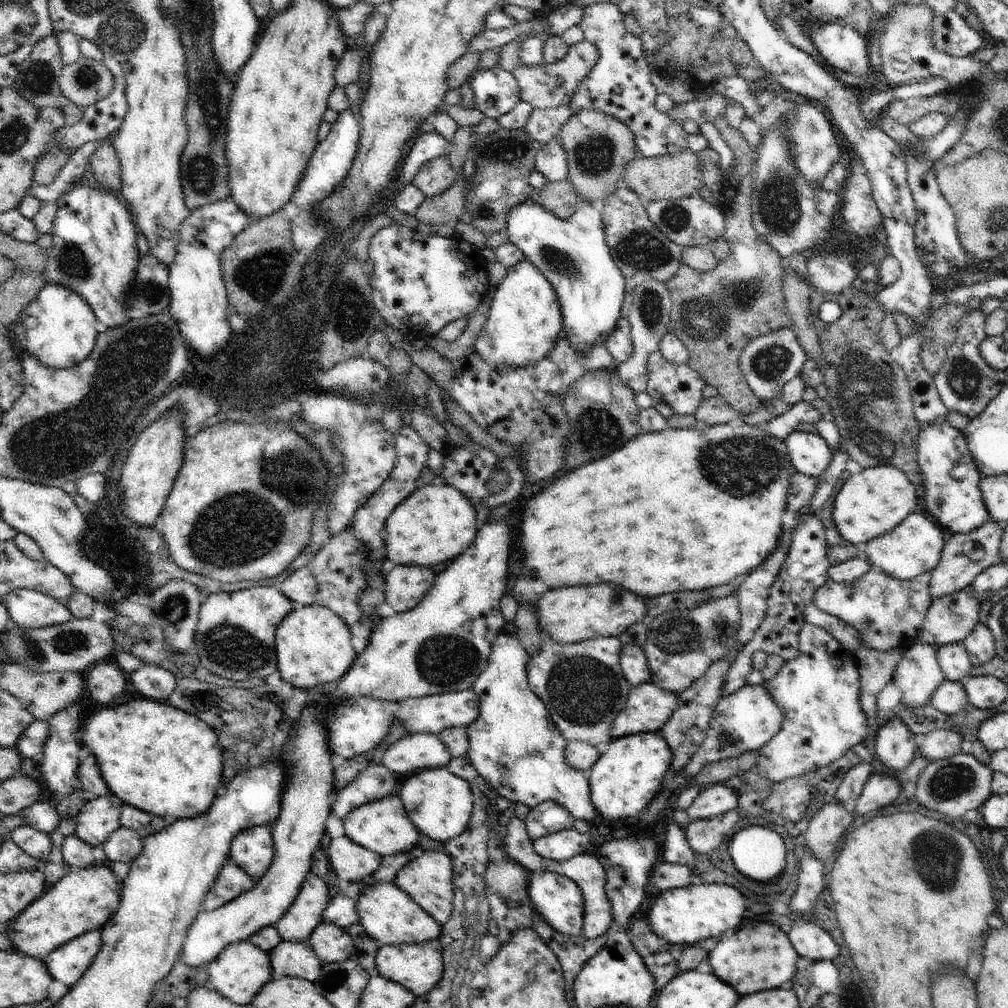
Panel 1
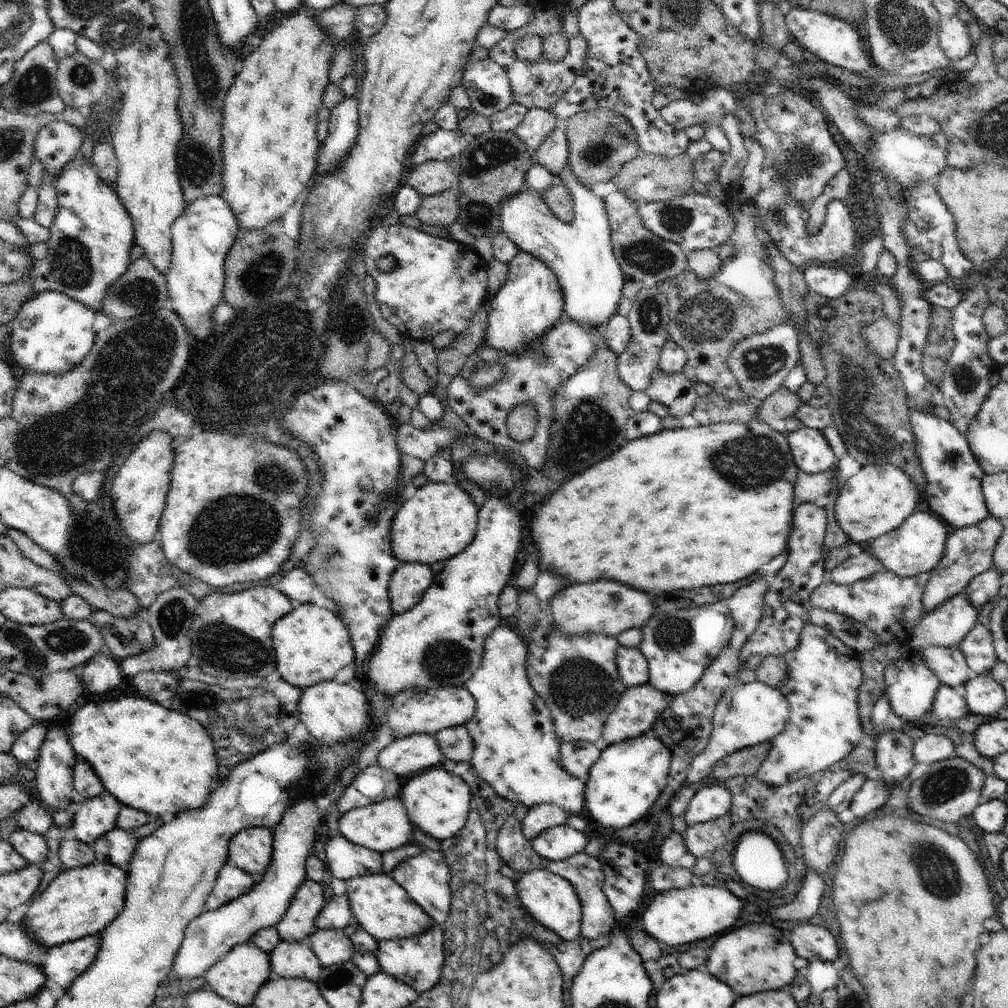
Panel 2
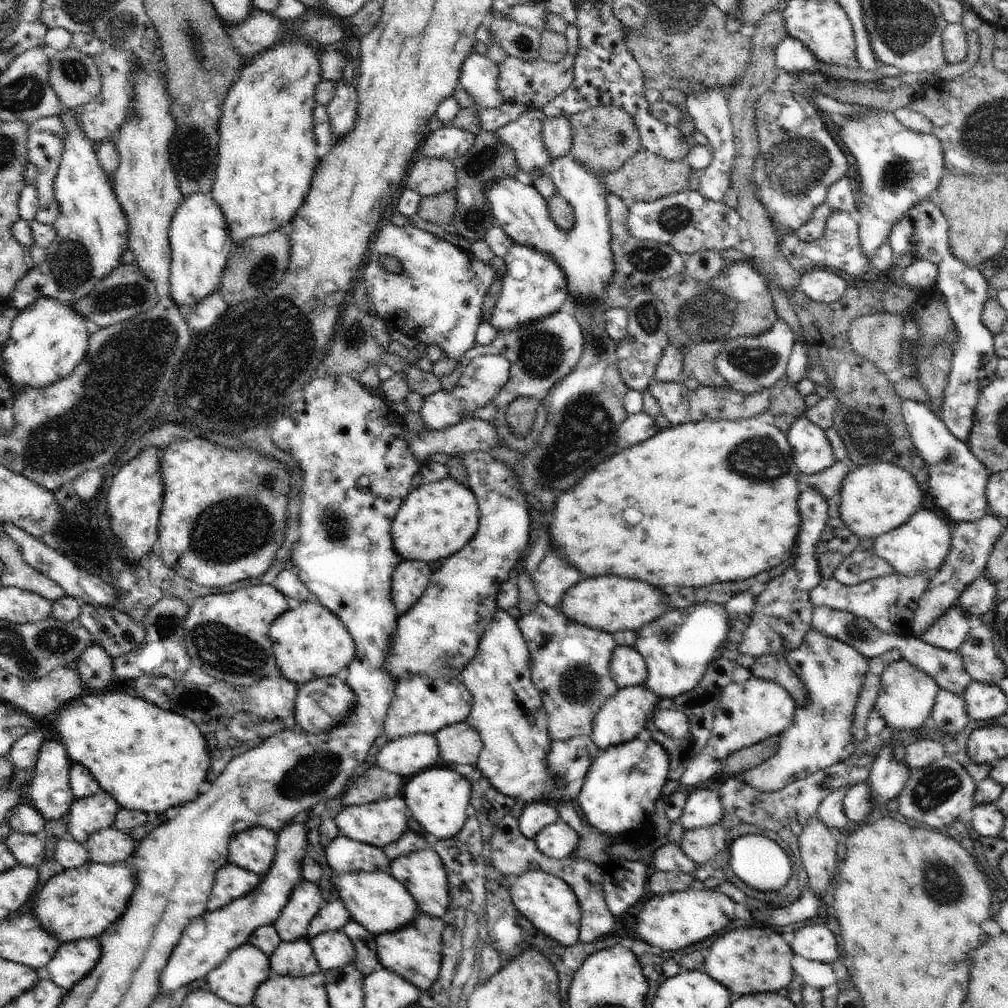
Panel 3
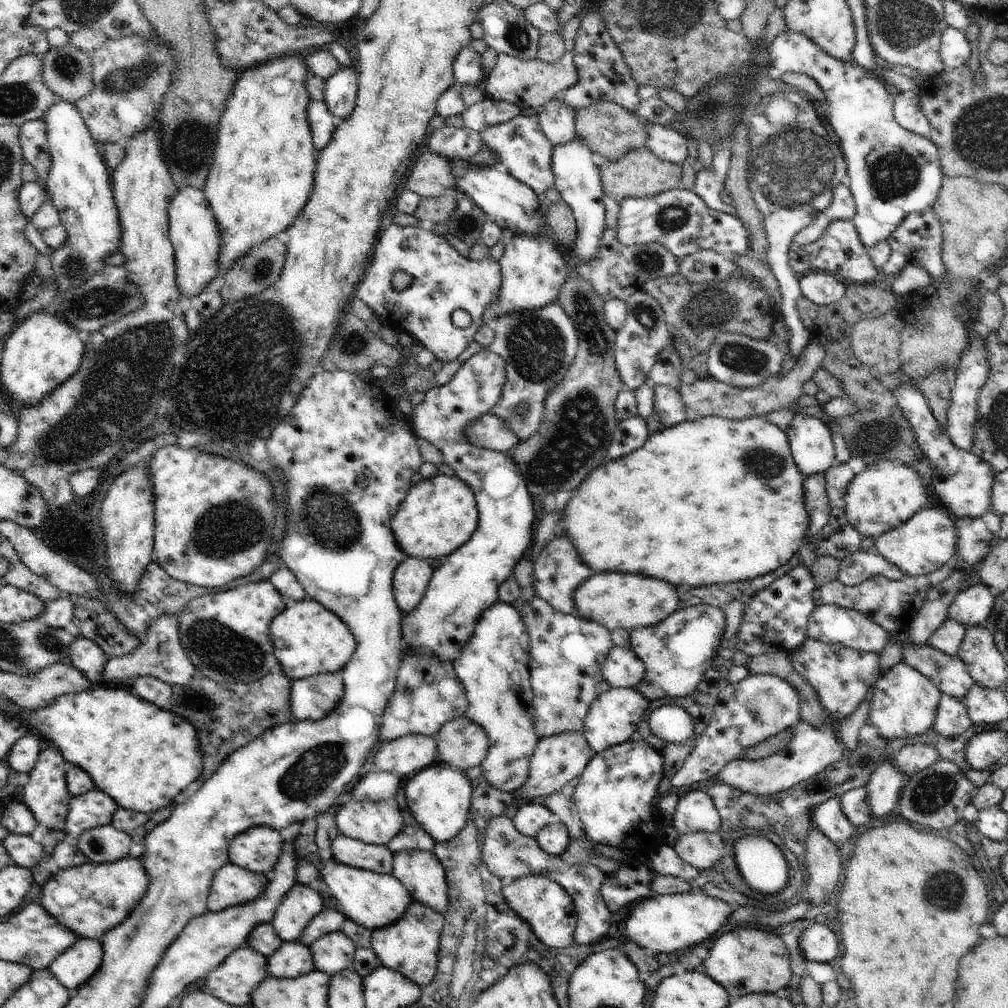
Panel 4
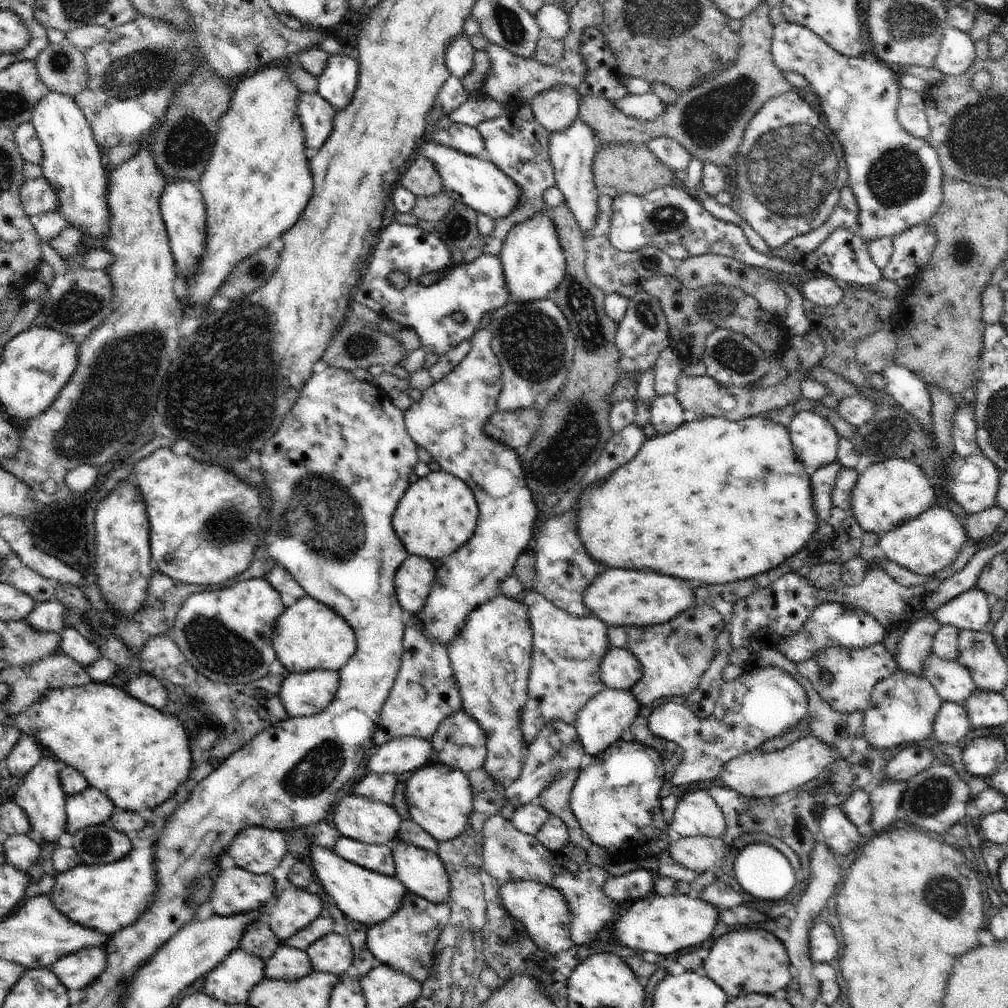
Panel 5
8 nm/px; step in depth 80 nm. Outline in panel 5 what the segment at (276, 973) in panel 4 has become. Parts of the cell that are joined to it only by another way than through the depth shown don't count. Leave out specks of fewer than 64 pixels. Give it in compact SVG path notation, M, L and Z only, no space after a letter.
M282 943L265 961L265 976L271 979L300 980L312 971L308 953L286 943Z

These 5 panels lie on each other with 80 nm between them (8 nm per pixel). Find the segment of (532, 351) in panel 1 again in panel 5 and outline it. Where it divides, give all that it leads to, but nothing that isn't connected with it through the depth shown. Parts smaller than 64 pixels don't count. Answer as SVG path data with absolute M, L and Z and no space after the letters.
M547 210L515 225L506 237L499 257L511 303L531 303L553 297L564 280L565 254Z

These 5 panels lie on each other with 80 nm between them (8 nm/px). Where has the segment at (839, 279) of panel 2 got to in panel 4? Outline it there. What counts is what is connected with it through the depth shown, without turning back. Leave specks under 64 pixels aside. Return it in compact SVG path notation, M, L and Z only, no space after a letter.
M816 271L802 275L798 279L802 295L819 305L829 305L844 296L844 282L838 281L836 275Z

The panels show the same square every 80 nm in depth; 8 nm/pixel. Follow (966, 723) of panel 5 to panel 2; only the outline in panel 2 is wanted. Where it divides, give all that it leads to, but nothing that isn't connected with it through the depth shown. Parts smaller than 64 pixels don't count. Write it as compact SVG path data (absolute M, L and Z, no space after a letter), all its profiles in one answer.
M942 683L937 690L932 710L937 714L937 722L941 720L956 722L970 712L963 691L946 683Z

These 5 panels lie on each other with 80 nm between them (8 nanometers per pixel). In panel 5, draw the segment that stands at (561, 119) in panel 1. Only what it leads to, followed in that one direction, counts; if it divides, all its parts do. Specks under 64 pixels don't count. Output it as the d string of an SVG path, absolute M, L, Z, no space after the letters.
M510 114L481 122L477 129L483 136L485 148L492 163L514 180L522 191L521 201L517 209L509 217L495 221L495 228L490 237L478 238L476 242L483 248L484 255L498 257L508 233L515 225L528 221L549 208L543 199L543 194L548 188L556 184L549 153L549 132L535 120L525 121L518 115L512 116Z

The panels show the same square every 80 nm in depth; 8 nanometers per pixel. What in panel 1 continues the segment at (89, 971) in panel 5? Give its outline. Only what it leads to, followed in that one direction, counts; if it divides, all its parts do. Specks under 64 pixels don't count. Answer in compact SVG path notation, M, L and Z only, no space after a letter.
M86 932L42 958L50 976L70 988L84 976L102 948L102 932Z

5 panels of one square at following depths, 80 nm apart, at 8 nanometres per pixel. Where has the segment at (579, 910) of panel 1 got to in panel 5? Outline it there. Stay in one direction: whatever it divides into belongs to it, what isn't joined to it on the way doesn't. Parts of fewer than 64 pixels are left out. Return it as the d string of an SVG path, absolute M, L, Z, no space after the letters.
M508 881L502 882L499 895L509 915L519 920L534 944L546 954L564 952L575 945L571 939L571 914L567 900L556 887L538 881Z

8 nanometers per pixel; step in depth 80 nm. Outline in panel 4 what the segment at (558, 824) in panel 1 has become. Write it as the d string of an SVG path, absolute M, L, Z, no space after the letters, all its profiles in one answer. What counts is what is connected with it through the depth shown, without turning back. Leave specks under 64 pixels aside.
M541 801L523 802L512 819L516 830L524 836L535 836L550 822L554 821L552 811Z

